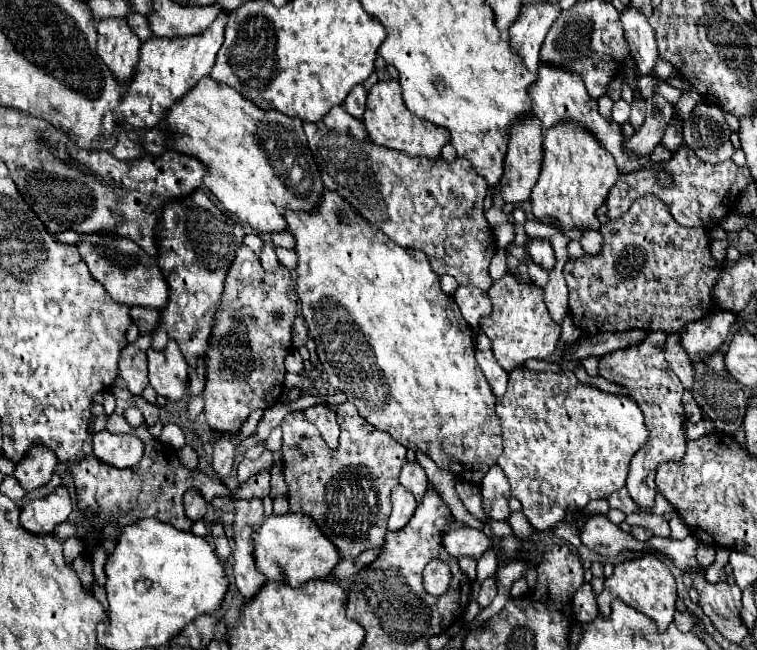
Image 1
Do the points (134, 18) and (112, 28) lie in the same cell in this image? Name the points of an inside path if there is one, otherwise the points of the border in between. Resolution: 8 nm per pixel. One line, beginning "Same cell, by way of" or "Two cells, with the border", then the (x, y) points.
Two cells, with the border (125, 18), (129, 29), (142, 42)

